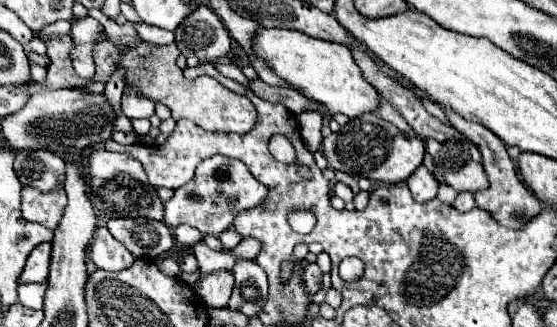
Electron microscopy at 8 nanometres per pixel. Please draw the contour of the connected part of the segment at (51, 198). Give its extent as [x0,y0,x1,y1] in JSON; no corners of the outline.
[22,187,66,229]

